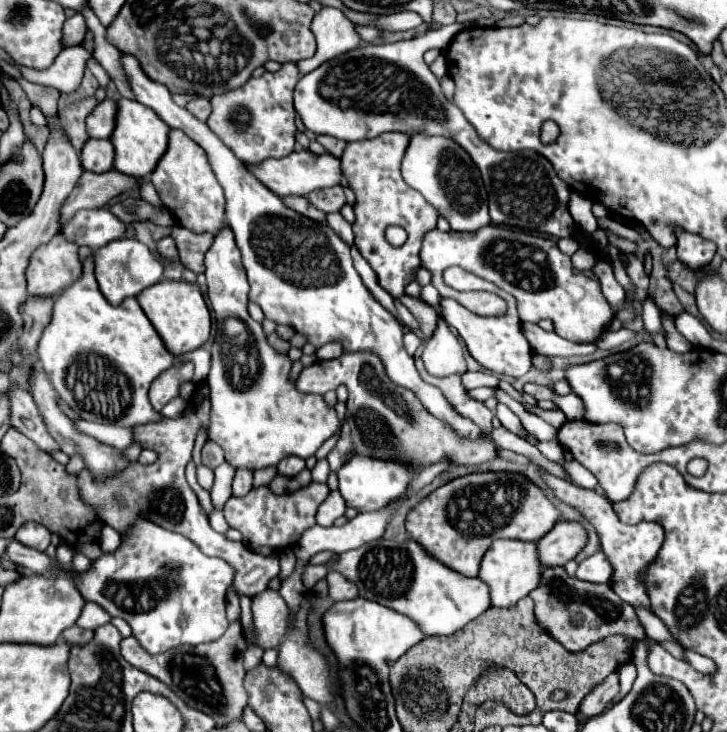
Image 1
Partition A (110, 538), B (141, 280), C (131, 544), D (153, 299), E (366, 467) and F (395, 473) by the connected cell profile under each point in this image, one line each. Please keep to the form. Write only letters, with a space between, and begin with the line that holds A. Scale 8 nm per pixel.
A
B
C
D
E F

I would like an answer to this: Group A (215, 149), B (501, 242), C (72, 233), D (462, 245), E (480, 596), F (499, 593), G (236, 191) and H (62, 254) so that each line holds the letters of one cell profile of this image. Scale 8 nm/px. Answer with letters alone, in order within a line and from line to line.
A G
B D
C
E
F
H

